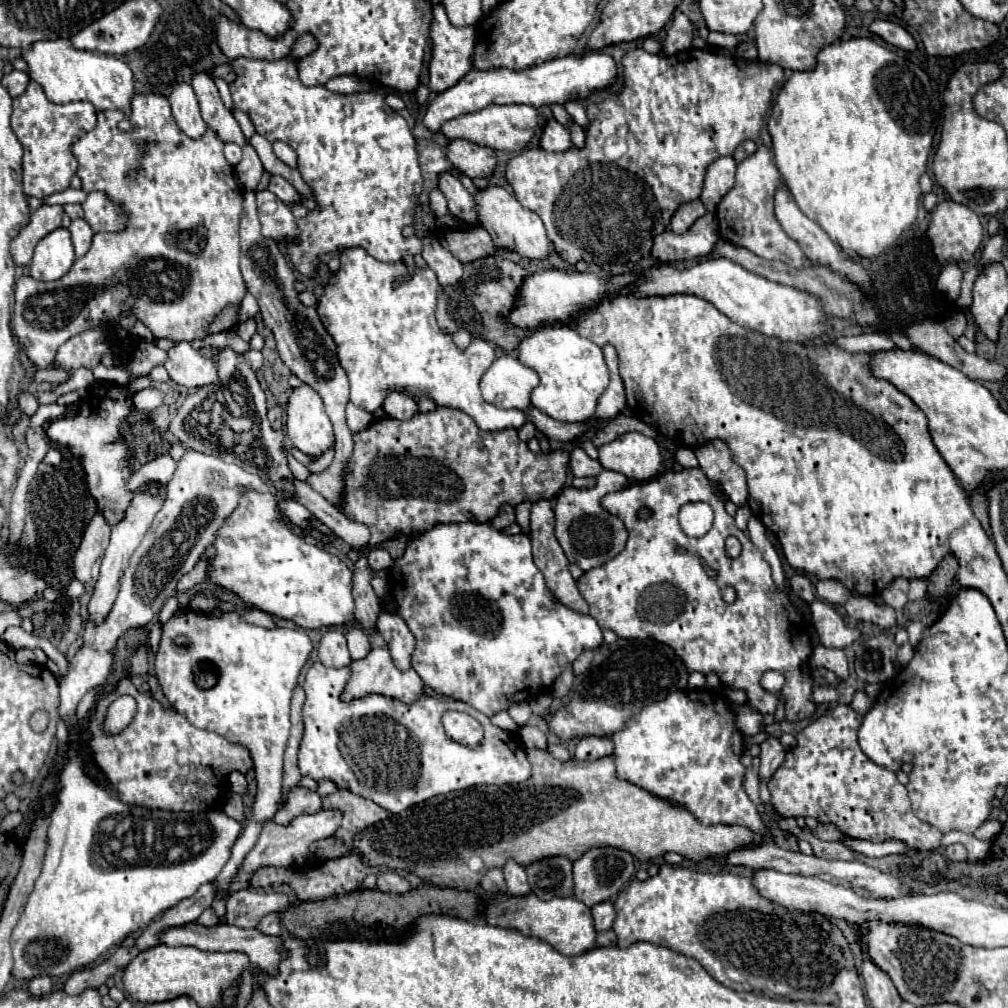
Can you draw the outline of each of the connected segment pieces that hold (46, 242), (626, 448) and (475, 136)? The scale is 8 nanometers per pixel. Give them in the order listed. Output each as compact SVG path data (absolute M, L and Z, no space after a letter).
M60 227L36 245L34 259L30 265L30 277L40 281L56 281L70 271L74 261L76 257L70 233L68 229Z
M626 433L598 449L598 461L604 469L622 473L628 481L648 481L658 475L662 455L658 443L642 433Z
M490 105L482 111L476 111L476 113L466 113L466 115L460 115L456 119L450 119L446 121L440 131L450 139L466 139L466 141L472 141L480 147L490 147L494 151L522 151L526 147L526 143L532 139L534 135L534 127L538 125L538 111L534 107L528 107L528 105Z

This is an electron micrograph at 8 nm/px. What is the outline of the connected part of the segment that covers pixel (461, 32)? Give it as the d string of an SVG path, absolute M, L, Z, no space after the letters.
M438 4L433 8L432 19L432 61L430 61L430 91L442 93L450 89L466 71L474 65L474 45L476 45L476 31L474 27L456 27L450 23L443 5Z

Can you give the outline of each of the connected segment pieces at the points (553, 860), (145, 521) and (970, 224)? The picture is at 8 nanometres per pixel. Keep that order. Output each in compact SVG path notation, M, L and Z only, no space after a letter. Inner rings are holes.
M544 857L526 867L532 893L540 899L570 897L572 885L572 861L566 857Z
M160 485L160 489L158 489L156 495L146 495L142 489L138 489L138 493L134 495L130 507L126 509L124 519L112 527L110 545L108 545L108 549L106 549L106 553L104 553L102 567L100 567L100 577L98 577L98 581L96 581L96 589L94 589L94 593L92 593L92 599L90 599L90 603L88 603L88 615L86 615L84 623L100 625L100 623L106 621L106 617L108 617L108 613L110 613L116 597L118 597L118 591L120 591L120 577L124 575L124 569L128 567L132 553L136 551L136 547L140 545L140 541L144 539L144 535L146 535L146 531L148 531L154 515L160 511L160 507L162 507L162 503L164 503L164 495L166 495L164 485Z
M942 201L930 213L926 237L932 245L932 253L938 259L938 263L950 263L950 261L964 263L964 261L972 261L976 249L980 247L982 223L980 223L980 217L974 215L974 211L970 211L968 207L958 205L954 201Z

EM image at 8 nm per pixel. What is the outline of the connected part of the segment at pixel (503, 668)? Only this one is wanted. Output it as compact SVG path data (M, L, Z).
M446 523L446 525L438 525L426 533L422 533L418 539L410 541L410 547L406 547L404 555L400 559L394 561L394 565L388 571L388 585L390 585L390 593L394 595L398 609L396 613L402 615L402 619L406 619L406 623L410 623L410 631L414 631L416 637L416 651L414 651L414 659L412 659L412 667L418 671L418 675L422 677L426 687L432 687L438 693L456 697L468 705L472 705L474 709L482 711L484 715L492 717L498 711L508 709L512 703L520 703L520 701L530 701L534 699L538 693L548 691L554 683L554 679L560 675L560 671L574 663L574 659L584 651L584 649L596 649L604 639L602 639L602 629L600 625L590 617L590 615L582 615L576 613L568 607L564 607L560 601L554 599L554 595L548 591L542 573L538 571L538 567L532 561L532 549L530 549L530 539L526 535L502 535L500 531L492 529L488 523Z

